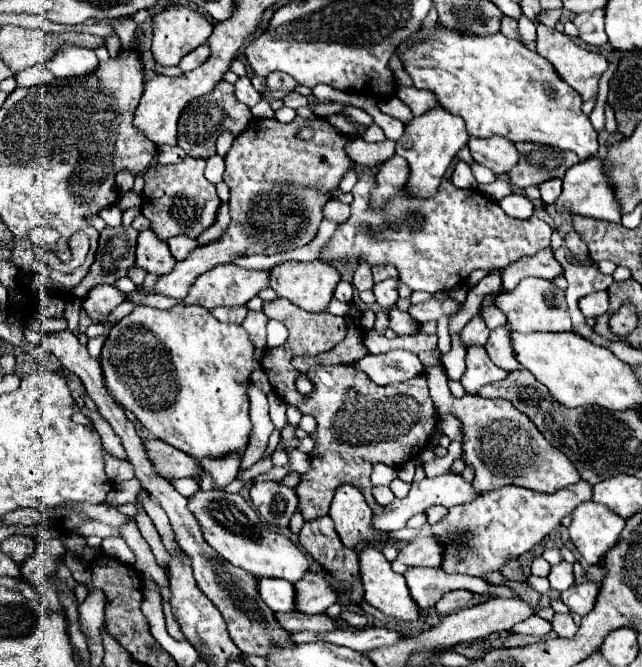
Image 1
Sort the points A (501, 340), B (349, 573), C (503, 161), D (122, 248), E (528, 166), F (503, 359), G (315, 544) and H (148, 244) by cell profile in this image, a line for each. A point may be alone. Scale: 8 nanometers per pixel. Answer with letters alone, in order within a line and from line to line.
A F
B G
C
D
E
H

